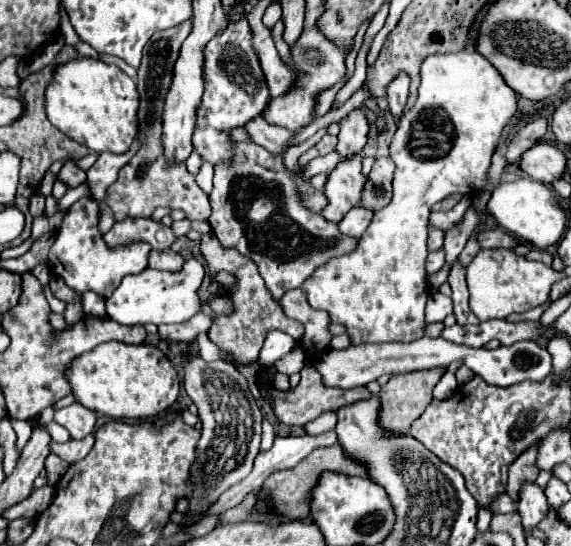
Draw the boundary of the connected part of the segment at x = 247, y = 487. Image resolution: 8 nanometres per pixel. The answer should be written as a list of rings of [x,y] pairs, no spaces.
[[[335,430],[323,432],[323,434],[319,434],[319,436],[309,436],[309,434],[305,434],[305,436],[275,438],[273,448],[271,448],[269,452],[261,452],[261,454],[257,456],[253,472],[251,472],[245,480],[241,480],[241,482],[239,482],[239,484],[235,484],[233,488],[229,488],[229,492],[223,492],[223,494],[221,494],[221,498],[217,500],[217,504],[215,504],[209,512],[225,512],[225,510],[229,510],[229,508],[237,506],[239,502],[243,502],[243,498],[245,498],[245,494],[247,494],[247,492],[251,492],[251,490],[259,490],[259,488],[263,486],[265,478],[267,478],[271,472],[275,472],[275,470],[283,470],[283,468],[291,468],[291,466],[295,466],[297,462],[301,462],[305,456],[309,456],[313,450],[317,450],[317,448],[325,448],[325,446],[333,446],[333,444],[337,444],[337,442],[339,442],[339,440],[337,440]]]

